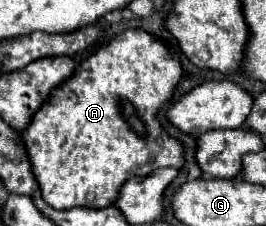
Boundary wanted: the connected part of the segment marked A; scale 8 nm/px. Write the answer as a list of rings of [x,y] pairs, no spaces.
[[[126,30],[124,34],[116,36],[112,42],[108,42],[106,46],[100,46],[88,60],[84,60],[74,76],[70,80],[66,80],[62,86],[58,86],[52,96],[42,104],[42,108],[34,114],[30,126],[26,130],[22,130],[24,136],[24,144],[28,150],[28,156],[32,160],[32,172],[40,184],[40,194],[44,196],[44,202],[48,202],[52,208],[60,208],[60,210],[68,210],[68,208],[108,208],[108,204],[114,204],[118,198],[120,188],[130,180],[130,178],[140,178],[146,174],[152,174],[156,168],[164,168],[164,166],[174,166],[180,168],[184,166],[186,158],[184,158],[184,146],[182,142],[178,142],[176,138],[172,138],[166,128],[162,126],[158,112],[160,108],[172,100],[176,86],[180,84],[180,80],[184,78],[184,70],[180,64],[180,58],[160,40],[150,38],[150,34],[146,30]]]

